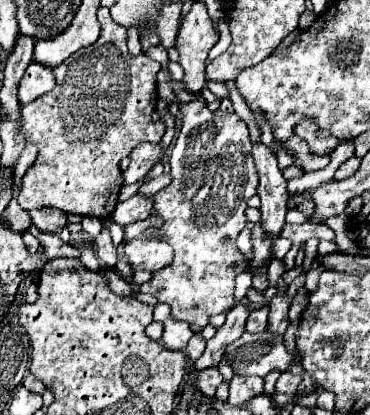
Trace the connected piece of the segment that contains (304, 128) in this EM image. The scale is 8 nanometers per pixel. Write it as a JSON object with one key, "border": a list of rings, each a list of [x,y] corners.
{"border":[[[309,120],[299,122],[299,126],[295,126],[295,134],[301,136],[309,144],[311,152],[331,152],[339,144],[339,138],[329,136],[327,132],[315,128],[313,122]]]}

